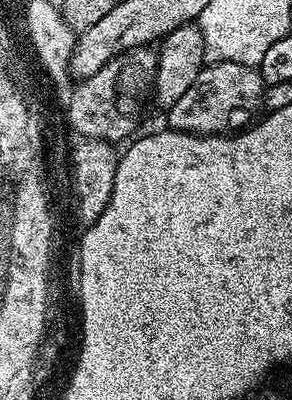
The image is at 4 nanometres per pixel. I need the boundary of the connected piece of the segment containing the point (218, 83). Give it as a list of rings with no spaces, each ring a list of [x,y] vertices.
[[[238,62],[209,63],[194,78],[190,90],[166,109],[167,127],[174,132],[192,132],[196,136],[223,136],[235,134],[251,125],[252,100],[263,97],[266,85],[259,71]]]

